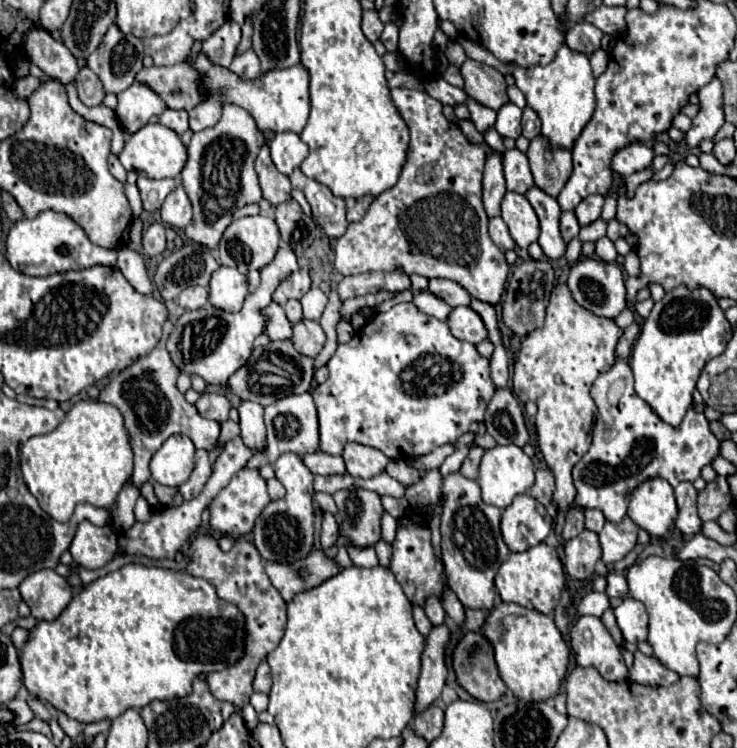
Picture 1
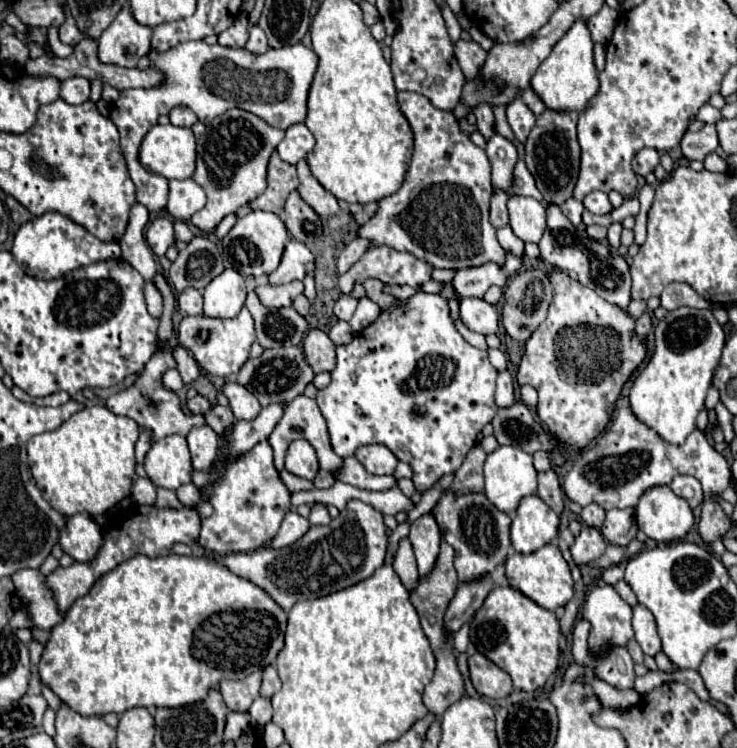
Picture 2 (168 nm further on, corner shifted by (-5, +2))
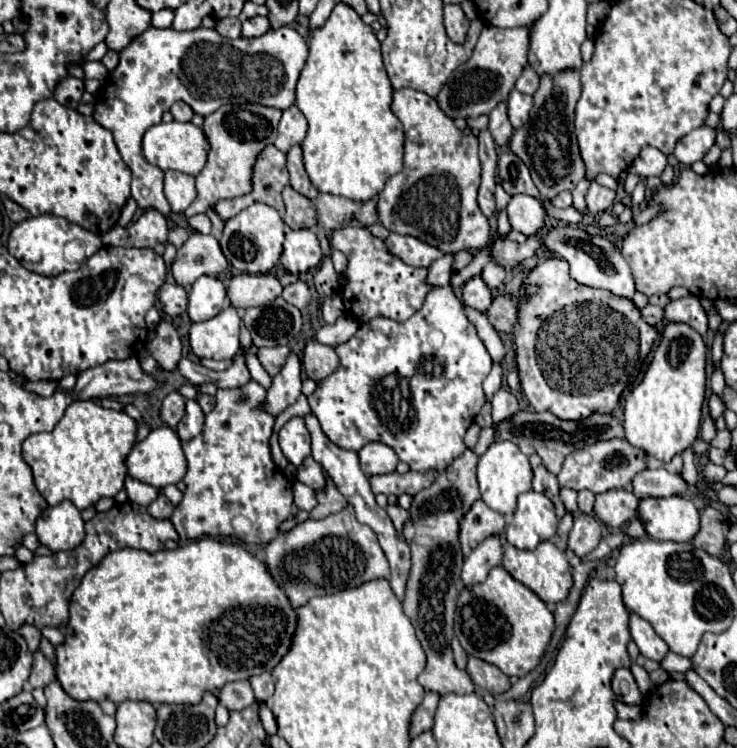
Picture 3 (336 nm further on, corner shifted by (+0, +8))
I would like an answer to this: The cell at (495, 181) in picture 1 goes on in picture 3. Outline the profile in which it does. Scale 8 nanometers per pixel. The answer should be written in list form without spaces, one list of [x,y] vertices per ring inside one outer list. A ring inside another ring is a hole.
[[[506,102],[498,104],[492,112],[490,112],[490,122],[488,122],[488,130],[496,142],[496,146],[506,146],[512,138],[512,124],[508,120],[508,114],[506,114]]]

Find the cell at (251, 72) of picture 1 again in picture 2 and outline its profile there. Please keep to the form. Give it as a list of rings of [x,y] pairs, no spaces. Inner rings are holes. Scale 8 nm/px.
[[[251,26],[249,30],[249,40],[245,44],[245,48],[253,54],[263,54],[269,46],[267,46],[267,36],[265,32],[261,30],[261,26]]]

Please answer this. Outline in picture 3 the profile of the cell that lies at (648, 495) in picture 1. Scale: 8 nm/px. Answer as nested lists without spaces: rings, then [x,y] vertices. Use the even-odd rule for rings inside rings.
[[[644,498],[638,504],[638,518],[654,540],[692,540],[700,528],[696,506],[682,498]]]

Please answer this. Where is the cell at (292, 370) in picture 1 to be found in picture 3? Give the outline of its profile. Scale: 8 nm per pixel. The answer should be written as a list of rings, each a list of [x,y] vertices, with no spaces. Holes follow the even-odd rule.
[[[274,346],[274,348],[260,348],[256,356],[264,366],[264,370],[274,378],[280,372],[280,368],[286,364],[288,352],[290,352],[290,346]]]

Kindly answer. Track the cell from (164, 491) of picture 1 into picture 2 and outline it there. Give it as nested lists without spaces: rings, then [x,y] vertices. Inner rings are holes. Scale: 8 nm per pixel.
[[[157,488],[157,502],[155,506],[159,508],[173,508],[173,510],[181,510],[183,504],[177,500],[175,492],[173,490],[167,490],[167,488]]]

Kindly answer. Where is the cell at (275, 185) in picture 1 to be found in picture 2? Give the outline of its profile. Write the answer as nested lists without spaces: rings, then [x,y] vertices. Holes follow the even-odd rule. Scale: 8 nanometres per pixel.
[[[277,152],[271,154],[269,170],[267,170],[267,190],[253,202],[249,202],[251,210],[267,210],[277,216],[283,216],[283,204],[289,192],[299,186],[295,166],[289,166],[279,158]]]

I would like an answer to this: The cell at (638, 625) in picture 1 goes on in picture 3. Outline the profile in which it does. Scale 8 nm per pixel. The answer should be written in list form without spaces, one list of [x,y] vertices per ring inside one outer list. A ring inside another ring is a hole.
[[[634,612],[630,614],[630,634],[636,646],[640,648],[642,656],[656,660],[656,662],[660,662],[666,656],[668,646],[664,644],[664,640],[654,632],[654,628],[644,618],[640,618]]]

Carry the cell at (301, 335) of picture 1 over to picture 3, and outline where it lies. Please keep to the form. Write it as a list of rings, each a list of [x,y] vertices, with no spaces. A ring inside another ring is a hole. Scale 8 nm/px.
[[[310,340],[304,346],[302,366],[304,366],[308,378],[320,382],[322,378],[330,376],[338,368],[338,356],[336,356],[332,346],[326,346],[326,344],[320,344],[316,340]]]

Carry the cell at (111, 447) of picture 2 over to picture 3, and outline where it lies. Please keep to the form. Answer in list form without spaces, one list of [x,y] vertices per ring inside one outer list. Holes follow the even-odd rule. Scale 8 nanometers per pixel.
[[[92,400],[72,402],[52,432],[30,434],[24,440],[22,458],[32,468],[34,484],[50,506],[72,500],[78,510],[86,510],[100,498],[114,498],[124,488],[128,474],[124,460],[134,446],[136,428],[138,424],[126,412],[106,410]]]

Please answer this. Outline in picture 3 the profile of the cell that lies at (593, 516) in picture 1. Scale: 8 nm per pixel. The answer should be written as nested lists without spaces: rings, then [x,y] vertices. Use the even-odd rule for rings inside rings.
[[[580,490],[578,492],[578,510],[584,514],[592,514],[594,508],[594,494],[588,490]]]

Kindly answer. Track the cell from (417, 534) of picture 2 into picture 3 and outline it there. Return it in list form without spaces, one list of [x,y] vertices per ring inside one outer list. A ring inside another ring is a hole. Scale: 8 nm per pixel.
[[[450,284],[432,288],[422,308],[406,322],[392,322],[390,318],[378,316],[360,324],[358,332],[336,348],[336,354],[340,366],[320,380],[318,388],[308,396],[324,434],[336,446],[360,450],[368,442],[382,442],[414,472],[444,472],[448,464],[466,450],[464,434],[486,402],[482,382],[490,372],[492,358],[478,338],[474,324],[466,318],[464,306]]]

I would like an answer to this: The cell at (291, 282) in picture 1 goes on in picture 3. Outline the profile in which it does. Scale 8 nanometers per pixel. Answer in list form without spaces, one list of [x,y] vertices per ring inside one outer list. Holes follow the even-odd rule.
[[[238,274],[228,284],[228,296],[238,310],[264,306],[278,298],[282,284],[274,274]]]

